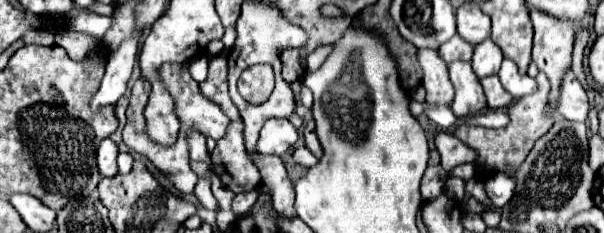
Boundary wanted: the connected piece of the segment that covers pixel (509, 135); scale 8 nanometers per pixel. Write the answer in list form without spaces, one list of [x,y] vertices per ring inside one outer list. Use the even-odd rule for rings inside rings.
[[[538,73],[536,77],[538,81],[538,91],[534,95],[522,97],[520,101],[516,101],[514,105],[510,105],[508,115],[510,115],[510,123],[502,129],[488,129],[488,127],[478,127],[478,125],[460,125],[456,127],[456,137],[460,137],[460,141],[464,141],[470,149],[476,151],[476,165],[482,169],[480,179],[484,179],[488,173],[506,173],[506,175],[514,175],[518,165],[524,163],[524,157],[532,151],[532,145],[544,135],[548,133],[548,129],[554,125],[554,117],[552,113],[548,113],[548,93],[550,93],[550,81],[544,73]]]

